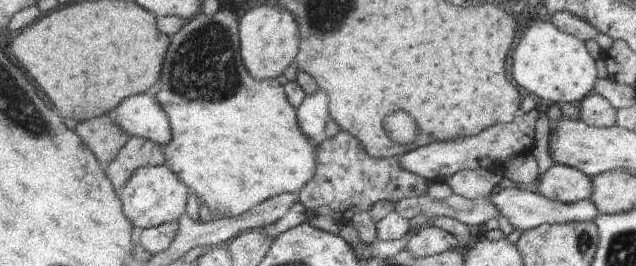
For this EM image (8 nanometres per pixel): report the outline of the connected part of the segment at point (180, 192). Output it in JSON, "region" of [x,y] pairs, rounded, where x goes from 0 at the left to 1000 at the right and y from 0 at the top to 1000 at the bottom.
{"region":[[[258,620],[222,628],[187,729],[193,756],[193,786],[211,853],[226,861],[270,838],[294,805],[300,722],[267,624]]]}

